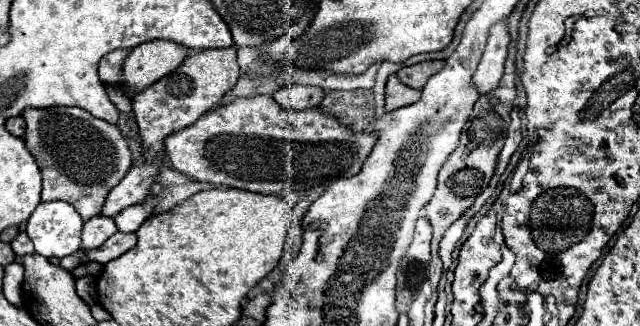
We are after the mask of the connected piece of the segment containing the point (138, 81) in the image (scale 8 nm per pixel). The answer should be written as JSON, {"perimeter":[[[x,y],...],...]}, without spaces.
{"perimeter":[[[148,41],[134,47],[122,65],[122,91],[134,97],[168,75],[168,71],[174,71],[186,55],[188,49],[172,41]]]}

